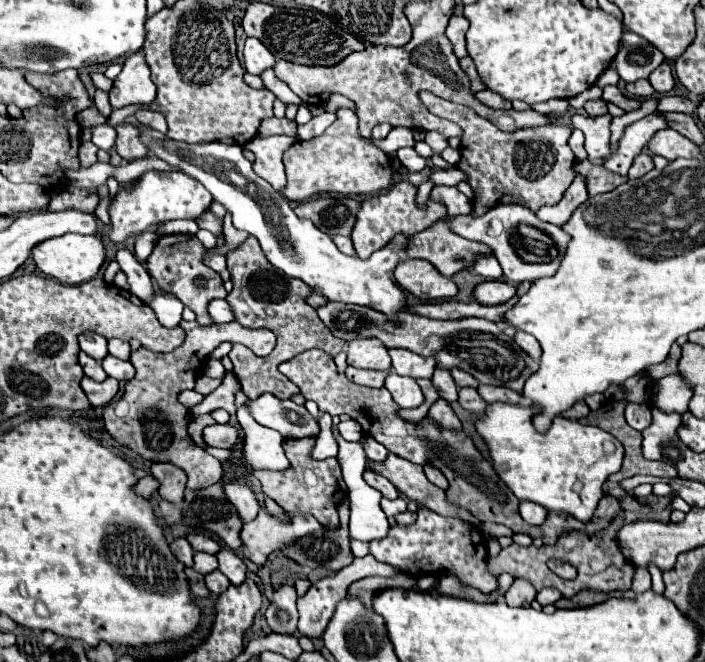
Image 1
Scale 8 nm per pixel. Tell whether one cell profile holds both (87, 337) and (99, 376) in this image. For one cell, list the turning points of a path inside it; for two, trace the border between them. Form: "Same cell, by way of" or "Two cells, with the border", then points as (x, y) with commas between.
Two cells, with the border (81, 352), (85, 352), (86, 354), (88, 354), (88, 356), (94, 358), (94, 360), (101, 361)

